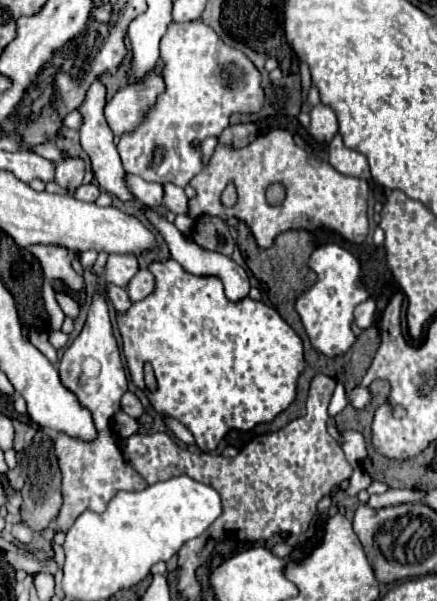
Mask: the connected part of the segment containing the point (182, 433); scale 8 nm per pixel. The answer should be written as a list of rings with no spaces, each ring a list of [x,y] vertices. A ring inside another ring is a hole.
[[[166,417],[164,421],[166,421],[168,429],[170,429],[170,431],[180,439],[180,441],[184,441],[186,445],[194,445],[194,443],[196,443],[196,441],[194,441],[194,437],[192,437],[192,433],[190,433],[184,425],[180,425],[176,419],[168,419],[168,417]]]

